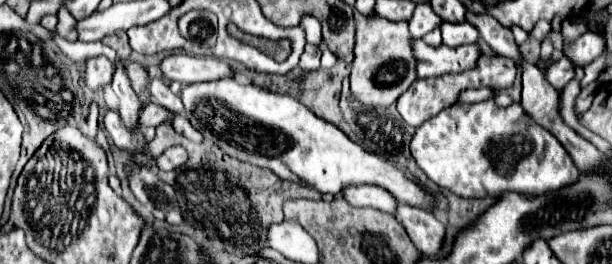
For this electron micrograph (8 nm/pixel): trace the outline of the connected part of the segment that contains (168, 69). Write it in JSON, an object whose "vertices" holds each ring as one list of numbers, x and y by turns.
{"vertices":[[172,54,162,60,160,68,168,80,176,80,184,86,234,76,234,70,224,60,218,60,212,56,198,58,188,54]]}

